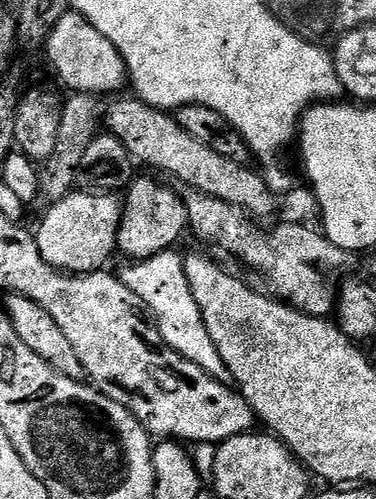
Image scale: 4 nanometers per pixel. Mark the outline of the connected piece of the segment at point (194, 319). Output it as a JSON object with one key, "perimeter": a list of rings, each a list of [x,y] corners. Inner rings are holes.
{"perimeter":[[[171,249],[152,256],[148,260],[129,264],[129,266],[123,272],[121,271],[121,281],[126,283],[126,287],[130,287],[142,299],[144,305],[150,308],[154,323],[167,345],[176,353],[182,354],[184,358],[202,367],[212,377],[227,382],[230,379],[229,369],[226,368],[206,329],[201,309],[190,290],[183,256]]]}

